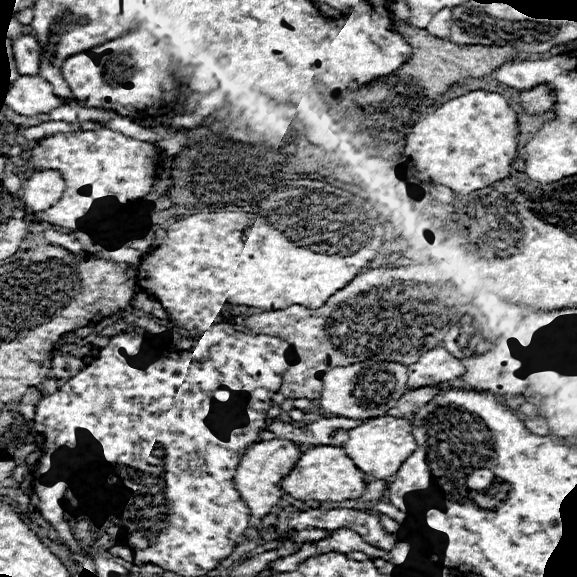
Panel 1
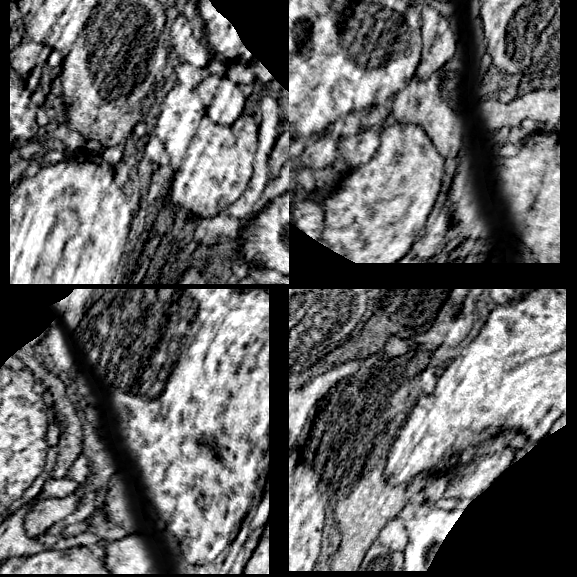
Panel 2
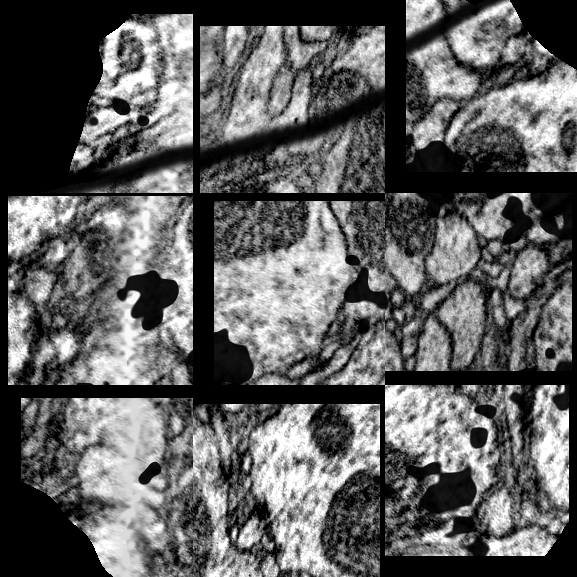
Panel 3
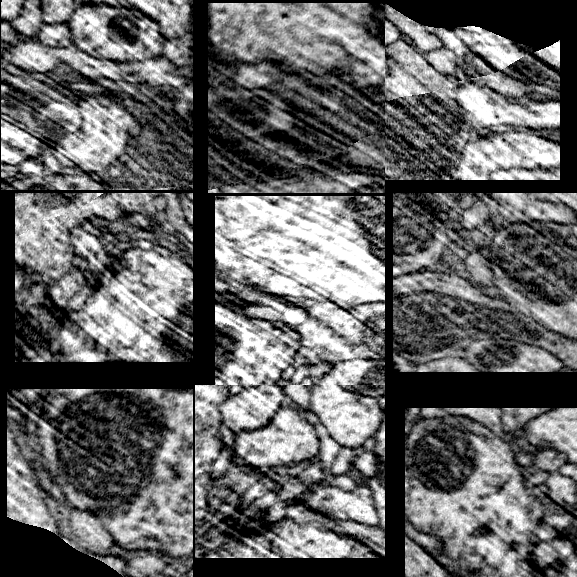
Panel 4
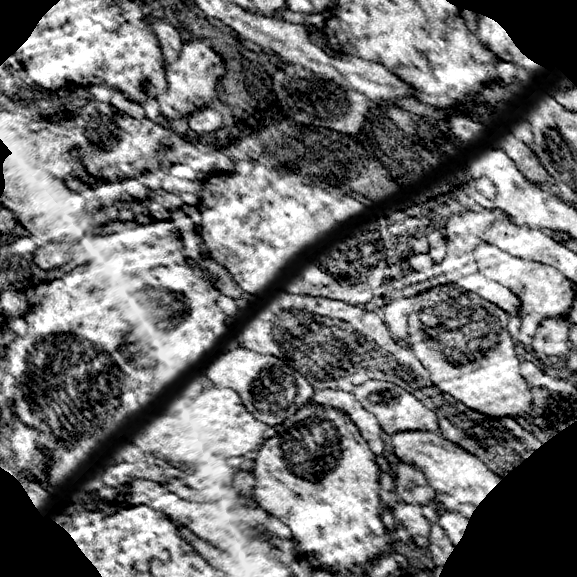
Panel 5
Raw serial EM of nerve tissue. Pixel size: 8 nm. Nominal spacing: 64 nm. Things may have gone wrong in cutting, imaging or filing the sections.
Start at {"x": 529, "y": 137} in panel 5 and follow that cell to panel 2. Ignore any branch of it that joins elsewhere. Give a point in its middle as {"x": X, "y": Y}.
{"x": 393, "y": 535}

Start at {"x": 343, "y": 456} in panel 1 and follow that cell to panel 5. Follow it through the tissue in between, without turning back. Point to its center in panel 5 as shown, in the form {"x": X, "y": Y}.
{"x": 179, "y": 435}

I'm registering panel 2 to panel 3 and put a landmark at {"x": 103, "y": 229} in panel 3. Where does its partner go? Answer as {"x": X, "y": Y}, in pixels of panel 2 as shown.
{"x": 455, "y": 317}

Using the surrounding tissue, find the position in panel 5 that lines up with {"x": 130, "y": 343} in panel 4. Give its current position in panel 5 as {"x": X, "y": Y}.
{"x": 97, "y": 327}

